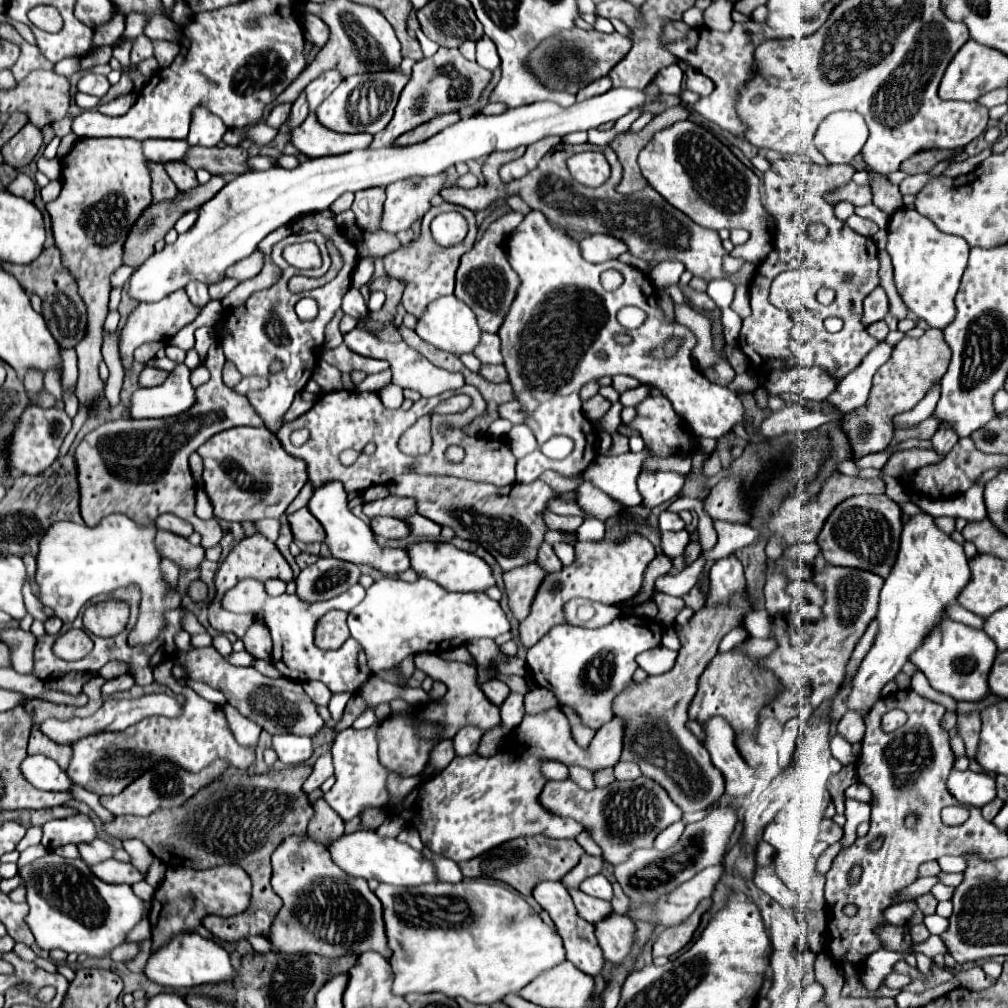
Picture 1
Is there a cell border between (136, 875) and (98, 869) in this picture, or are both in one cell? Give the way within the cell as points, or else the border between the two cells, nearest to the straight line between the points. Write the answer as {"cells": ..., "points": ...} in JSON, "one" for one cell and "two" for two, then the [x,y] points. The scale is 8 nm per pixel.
{"cells":"one","points":[[134,877]]}

